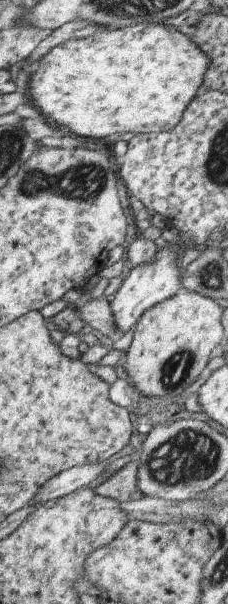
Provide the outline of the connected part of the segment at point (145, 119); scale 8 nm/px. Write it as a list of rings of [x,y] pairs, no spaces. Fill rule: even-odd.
[[[140,22],[123,28],[100,29],[85,38],[69,39],[51,47],[28,70],[24,90],[29,104],[54,126],[66,127],[79,140],[109,142],[112,135],[167,132],[174,127],[188,102],[200,93],[208,62],[207,55],[176,28]]]

